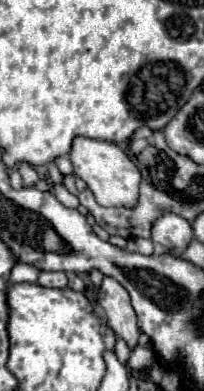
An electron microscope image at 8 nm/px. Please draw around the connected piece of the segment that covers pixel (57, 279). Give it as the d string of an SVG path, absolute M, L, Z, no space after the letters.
M40 272L38 284L46 288L66 288L68 278L64 272Z

